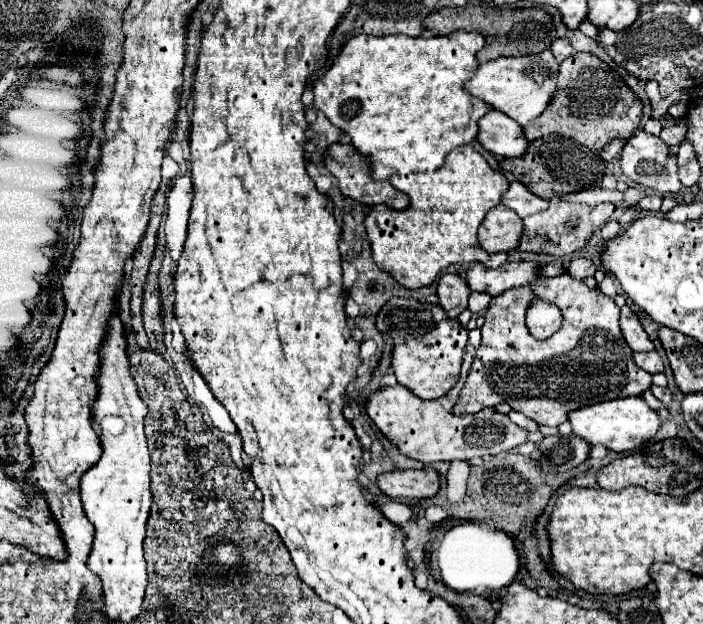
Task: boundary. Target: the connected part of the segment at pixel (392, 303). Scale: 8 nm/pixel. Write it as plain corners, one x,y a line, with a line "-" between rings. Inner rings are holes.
392,297
378,311
376,327
392,337
392,373
400,385
408,387
420,399
438,399
454,387
460,375
468,331
456,319
446,317
440,305

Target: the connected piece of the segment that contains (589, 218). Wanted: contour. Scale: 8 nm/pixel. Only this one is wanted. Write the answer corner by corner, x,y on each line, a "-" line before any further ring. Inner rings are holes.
560,199
550,201
550,207
546,211
540,211
536,215
530,215
524,219
524,231
520,237
520,245
518,249
522,251
532,251
532,253
546,253
552,257
566,257
578,249
582,249
586,245
586,241
590,239
590,235
602,227
602,223
606,223
606,219
610,219
614,211
614,205
598,205
598,207
590,207
584,203
566,203
-
570,217
578,217
578,227
576,229
568,229
566,221

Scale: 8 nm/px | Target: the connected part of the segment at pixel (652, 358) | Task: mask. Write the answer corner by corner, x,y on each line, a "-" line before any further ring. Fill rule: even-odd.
650,351
650,353
634,353
634,359
636,359
636,365
642,367
644,371
648,373
662,373
664,371
664,363
660,359
660,355
656,351

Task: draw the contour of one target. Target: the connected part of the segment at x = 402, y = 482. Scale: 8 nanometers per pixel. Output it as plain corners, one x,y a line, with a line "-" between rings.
394,469
378,475
378,487
384,495
392,499
410,497
410,499
426,499
434,497
440,489
440,475
436,469

